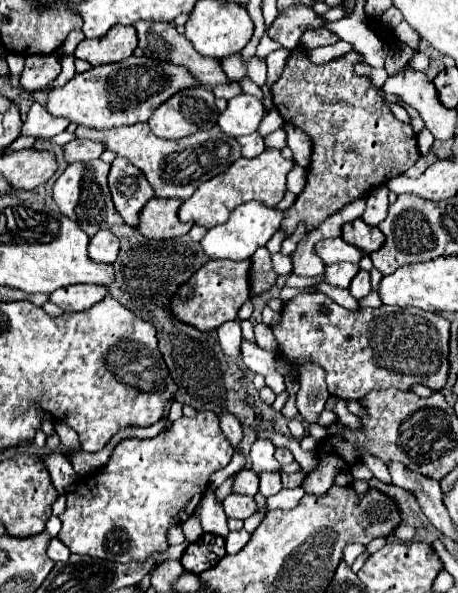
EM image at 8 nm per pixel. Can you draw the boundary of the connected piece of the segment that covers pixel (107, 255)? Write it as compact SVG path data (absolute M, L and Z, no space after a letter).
M99 231L89 243L89 257L99 263L113 263L119 257L119 239L111 231Z

